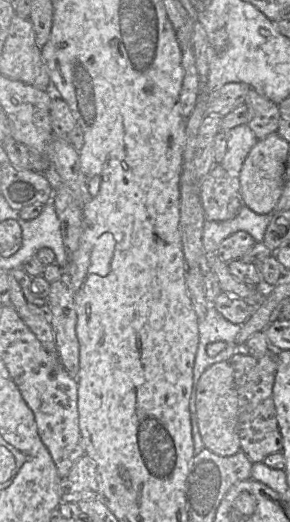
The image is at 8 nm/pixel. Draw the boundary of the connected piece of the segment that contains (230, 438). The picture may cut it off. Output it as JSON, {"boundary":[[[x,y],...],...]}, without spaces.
{"boundary":[[[230,362],[214,363],[202,373],[197,384],[195,406],[199,433],[205,448],[222,457],[239,452],[241,445],[237,432],[238,394]]]}

